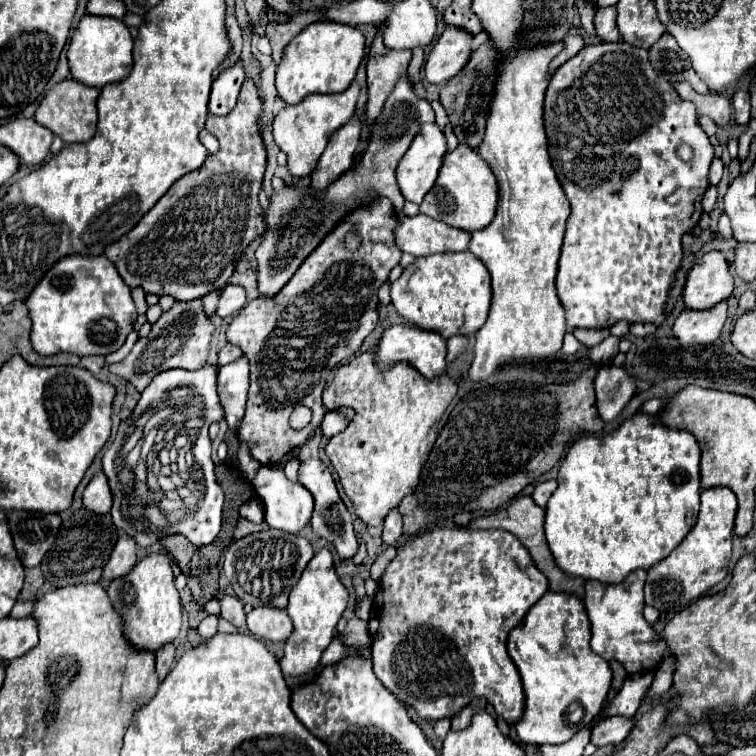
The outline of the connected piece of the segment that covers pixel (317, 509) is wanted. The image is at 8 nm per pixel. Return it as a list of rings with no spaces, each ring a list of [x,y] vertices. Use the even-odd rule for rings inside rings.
[[[306,460],[300,466],[300,478],[298,478],[298,482],[306,490],[310,490],[310,494],[314,496],[314,512],[312,512],[312,520],[310,520],[314,534],[318,538],[328,540],[336,548],[336,554],[342,560],[352,558],[356,554],[356,550],[358,550],[358,540],[356,540],[356,534],[354,534],[350,512],[346,510],[346,506],[344,506],[344,502],[342,502],[342,498],[338,494],[336,482],[332,480],[332,474],[328,472],[328,468],[320,460]]]

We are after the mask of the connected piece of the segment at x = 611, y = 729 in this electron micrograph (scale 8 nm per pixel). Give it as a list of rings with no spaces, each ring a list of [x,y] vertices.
[[[624,716],[606,718],[604,722],[598,722],[596,728],[592,730],[590,742],[592,742],[594,746],[618,744],[618,742],[622,742],[622,740],[628,736],[630,728],[632,728],[632,720],[630,720],[630,718],[624,718]]]

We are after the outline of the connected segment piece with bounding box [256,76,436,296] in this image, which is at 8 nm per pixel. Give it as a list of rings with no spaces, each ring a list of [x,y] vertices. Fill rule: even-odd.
[[[404,76],[398,82],[398,88],[394,88],[394,92],[388,96],[382,116],[378,116],[378,120],[370,130],[370,140],[362,156],[362,162],[344,172],[338,184],[330,184],[326,192],[314,192],[308,182],[302,182],[286,188],[284,192],[272,194],[270,212],[264,210],[268,226],[266,236],[262,236],[262,242],[256,250],[260,294],[266,296],[278,294],[280,288],[290,280],[290,276],[294,276],[298,266],[306,260],[306,256],[342,220],[342,216],[350,212],[350,208],[356,208],[360,204],[370,204],[370,200],[386,196],[392,200],[396,212],[400,212],[404,206],[404,196],[396,182],[398,160],[404,156],[406,148],[410,146],[410,140],[418,134],[418,128],[434,120],[436,116],[431,104],[412,92],[408,78]]]

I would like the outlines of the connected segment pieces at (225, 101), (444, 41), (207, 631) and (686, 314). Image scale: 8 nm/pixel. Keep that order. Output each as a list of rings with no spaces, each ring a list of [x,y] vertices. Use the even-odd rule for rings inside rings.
[[[238,60],[236,64],[228,66],[218,74],[218,78],[212,82],[212,92],[210,92],[210,104],[208,110],[212,114],[228,114],[238,98],[242,80],[244,80],[244,64]]]
[[[446,26],[428,54],[424,72],[426,80],[446,82],[456,76],[472,58],[472,40],[474,34],[462,28]]]
[[[208,616],[200,622],[198,626],[198,634],[204,638],[204,640],[210,640],[214,634],[218,632],[218,616]]]
[[[726,302],[716,304],[712,310],[684,310],[674,326],[672,334],[680,346],[698,346],[714,342],[726,322]]]

